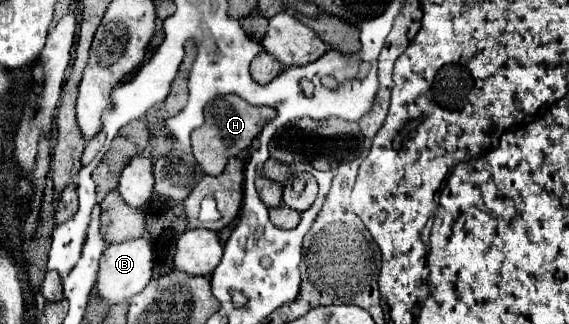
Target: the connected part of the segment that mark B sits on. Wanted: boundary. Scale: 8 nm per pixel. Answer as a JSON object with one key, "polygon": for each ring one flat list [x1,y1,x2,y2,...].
{"polygon":[[149,234,141,238,131,238,119,244,109,244,99,262,99,272,95,280,97,294,109,304,127,302,149,284,153,276,153,268,155,268,155,250,153,250,153,242]]}

